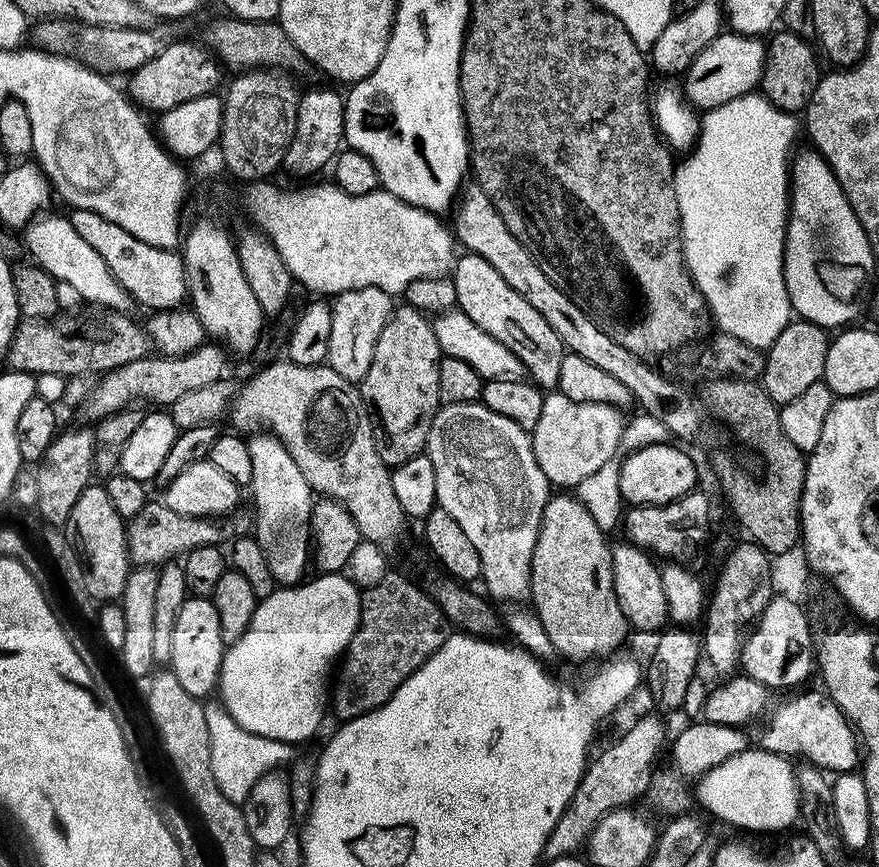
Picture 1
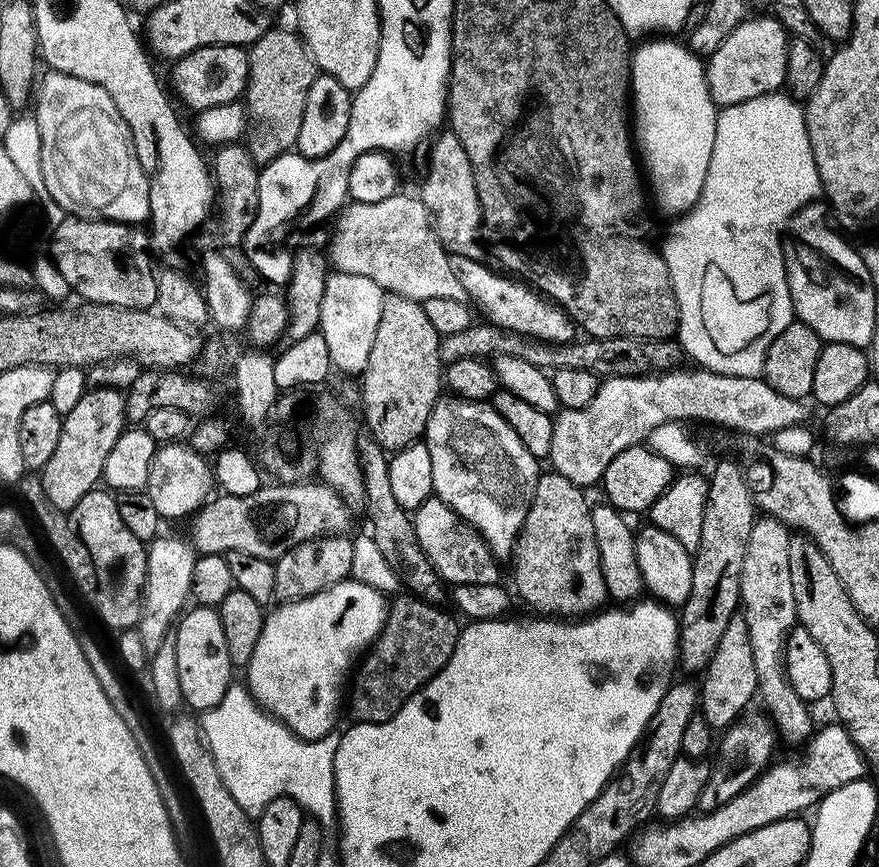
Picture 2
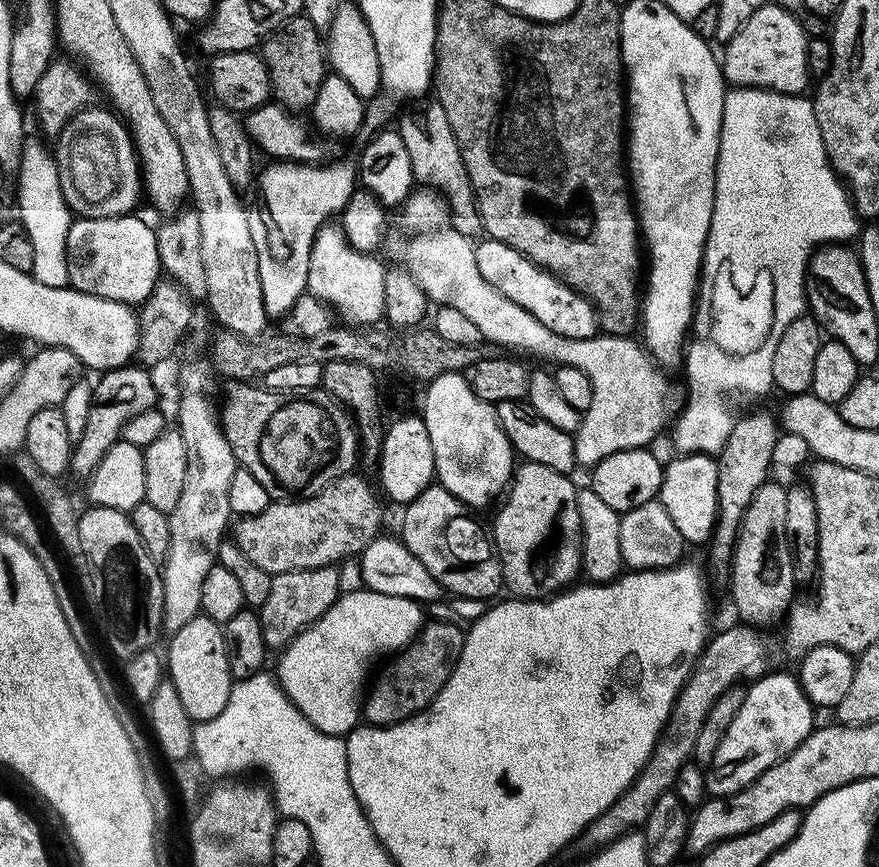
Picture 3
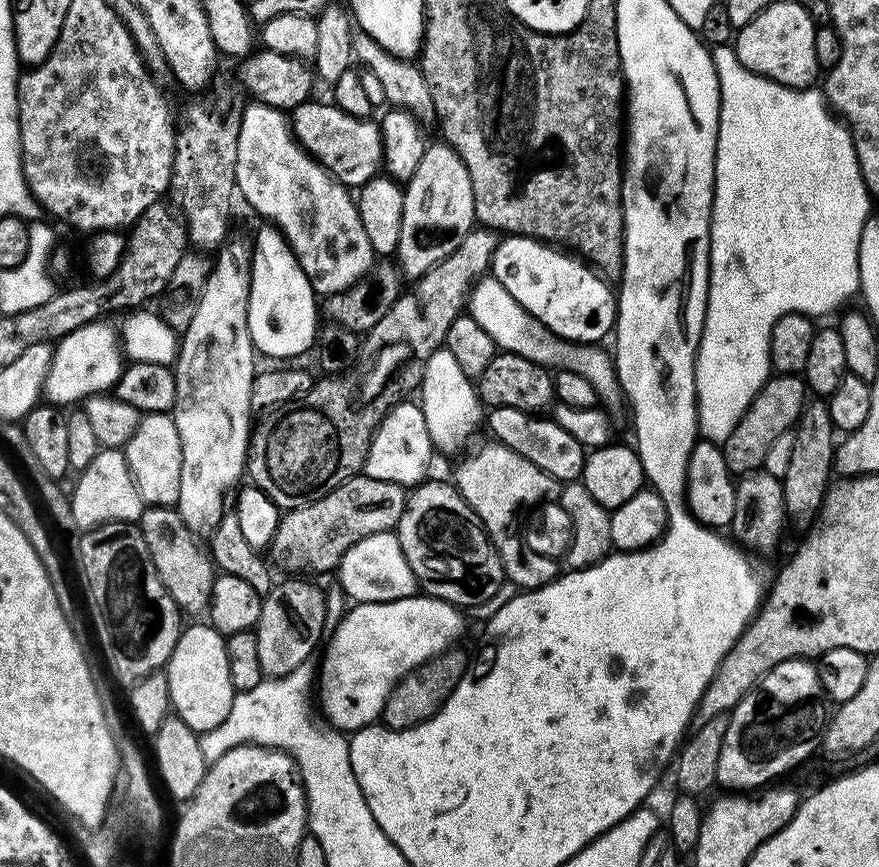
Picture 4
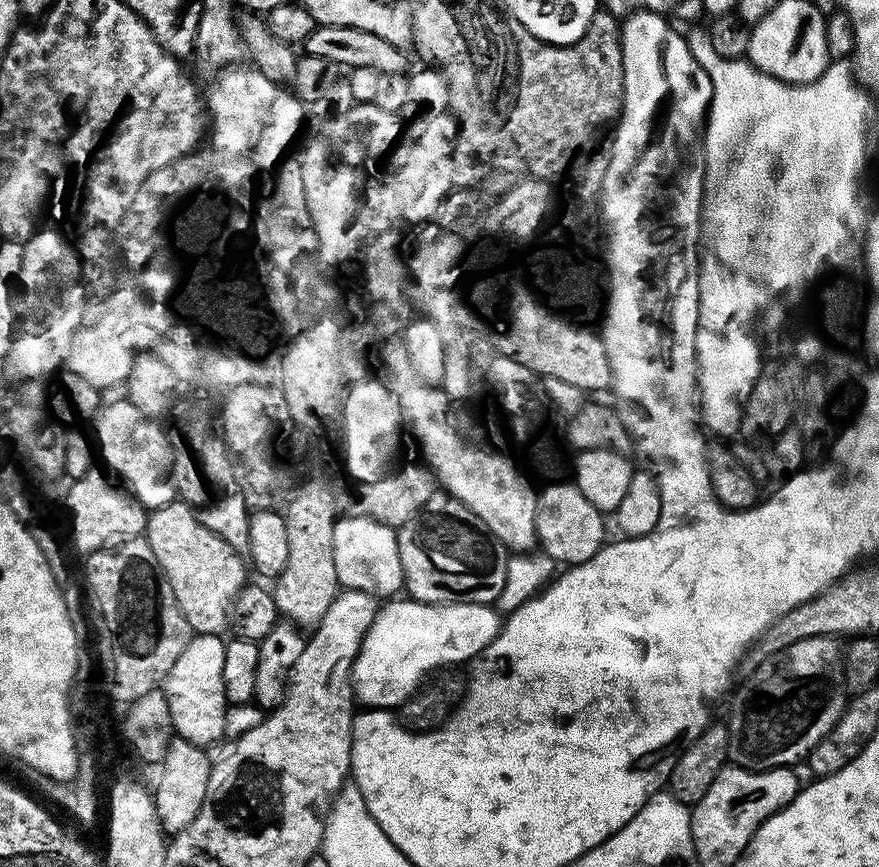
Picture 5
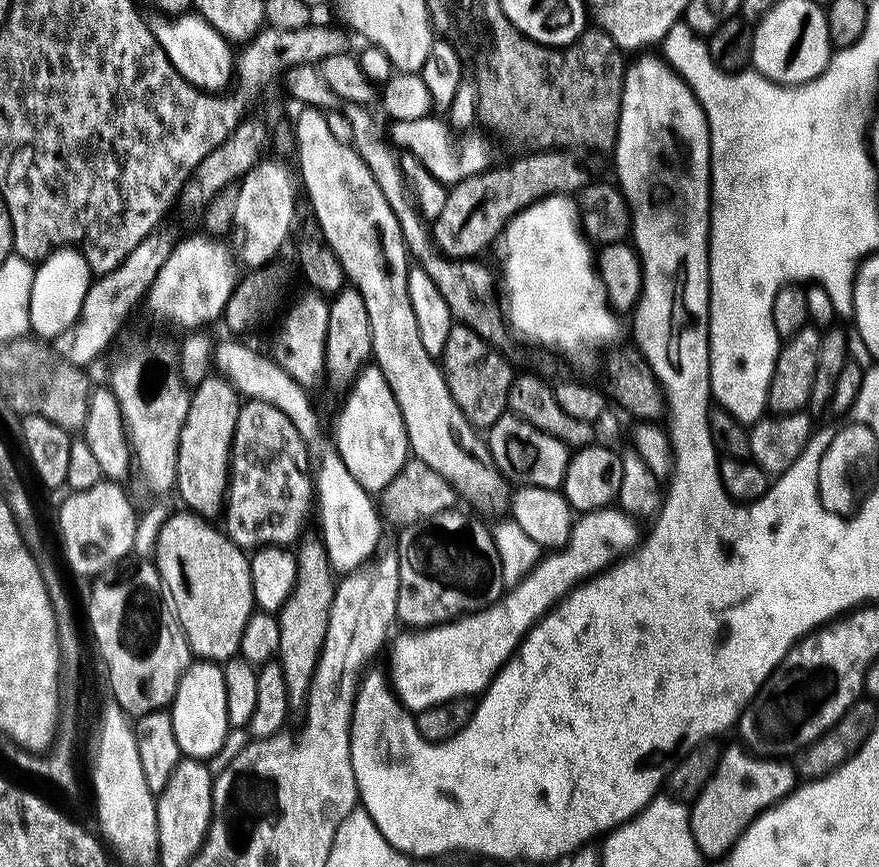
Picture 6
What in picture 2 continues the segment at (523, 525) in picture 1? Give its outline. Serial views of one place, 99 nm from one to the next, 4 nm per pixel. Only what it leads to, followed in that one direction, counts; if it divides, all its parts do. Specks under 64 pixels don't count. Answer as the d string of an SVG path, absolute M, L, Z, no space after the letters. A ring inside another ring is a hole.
M444 398L437 402L424 433L431 454L431 469L434 470L433 493L468 524L478 529L497 561L507 561L515 548L542 475L542 468L538 466L539 459L526 450L521 436L498 408L496 410L490 406L491 403L470 398L451 399L446 401Z

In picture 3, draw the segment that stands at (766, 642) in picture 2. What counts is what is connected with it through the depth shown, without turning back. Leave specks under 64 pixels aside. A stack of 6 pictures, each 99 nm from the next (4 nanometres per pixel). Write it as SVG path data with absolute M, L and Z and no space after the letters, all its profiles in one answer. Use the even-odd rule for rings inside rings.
M769 480L760 487L743 514L736 536L728 586L734 608L740 616L738 618L750 626L761 626L776 619L779 621L795 597L796 579L785 534L787 492L785 485L775 480Z

